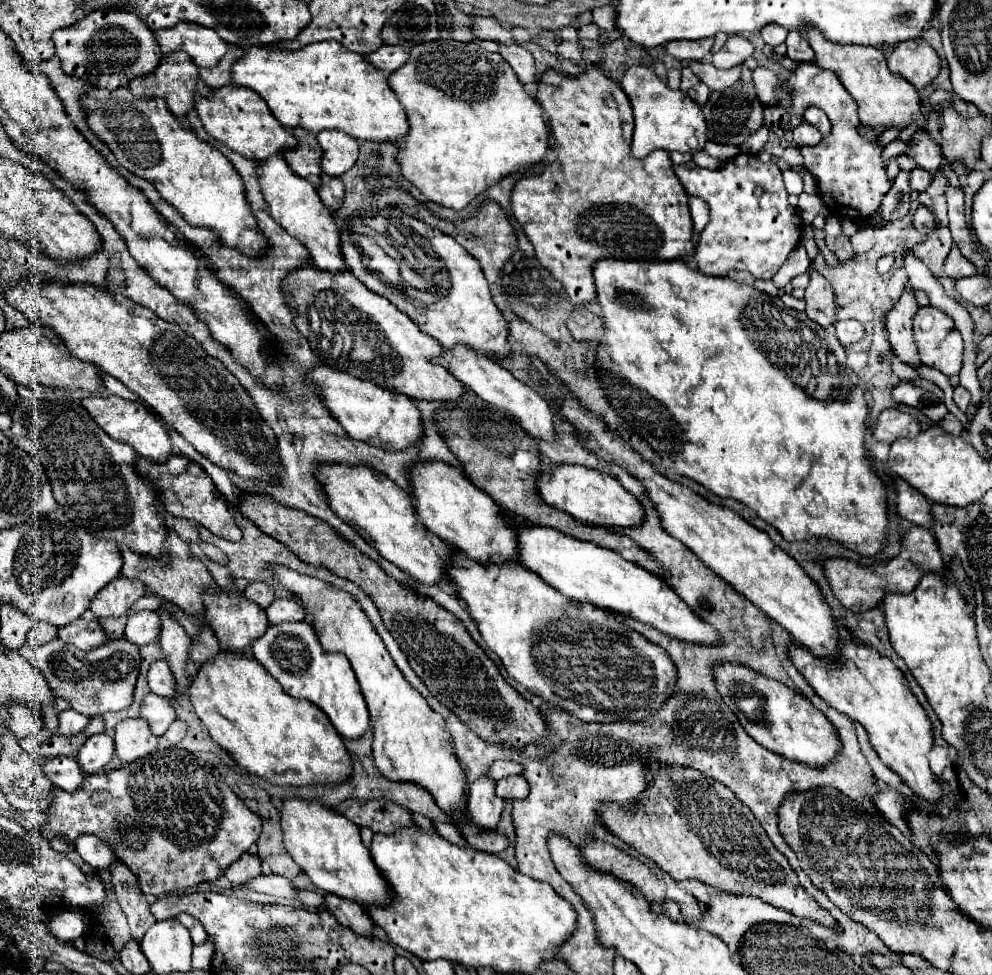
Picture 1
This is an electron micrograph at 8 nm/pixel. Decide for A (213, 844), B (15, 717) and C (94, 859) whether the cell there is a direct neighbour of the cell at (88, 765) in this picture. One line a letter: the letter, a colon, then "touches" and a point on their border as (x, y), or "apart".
A: touches (96, 773)
B: apart
C: apart

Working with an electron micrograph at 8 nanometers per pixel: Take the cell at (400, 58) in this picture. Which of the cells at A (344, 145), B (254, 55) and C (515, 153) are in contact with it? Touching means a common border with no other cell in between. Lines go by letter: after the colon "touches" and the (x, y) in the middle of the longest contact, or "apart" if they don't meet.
A: apart
B: touches (376, 67)
C: touches (401, 65)

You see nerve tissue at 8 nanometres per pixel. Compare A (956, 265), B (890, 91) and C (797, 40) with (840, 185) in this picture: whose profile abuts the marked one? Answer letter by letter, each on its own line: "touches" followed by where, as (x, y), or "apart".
A: apart
B: touches (844, 89)
C: touches (806, 61)

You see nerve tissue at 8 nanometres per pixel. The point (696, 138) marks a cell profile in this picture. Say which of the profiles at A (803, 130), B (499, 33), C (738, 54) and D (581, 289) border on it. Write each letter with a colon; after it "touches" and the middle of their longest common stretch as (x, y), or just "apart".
A: apart
B: apart
C: apart
D: touches (633, 127)

